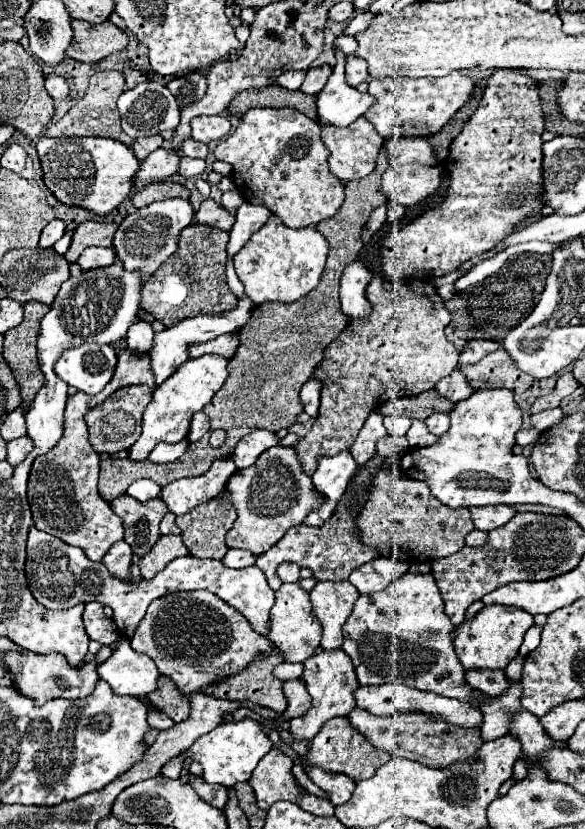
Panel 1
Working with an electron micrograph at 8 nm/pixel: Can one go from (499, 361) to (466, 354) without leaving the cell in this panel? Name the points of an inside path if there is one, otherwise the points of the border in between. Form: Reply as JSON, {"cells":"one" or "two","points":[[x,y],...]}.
{"cells":"two","points":[[460,364],[477,363],[477,361],[486,357],[489,353],[497,351],[501,345]]}

